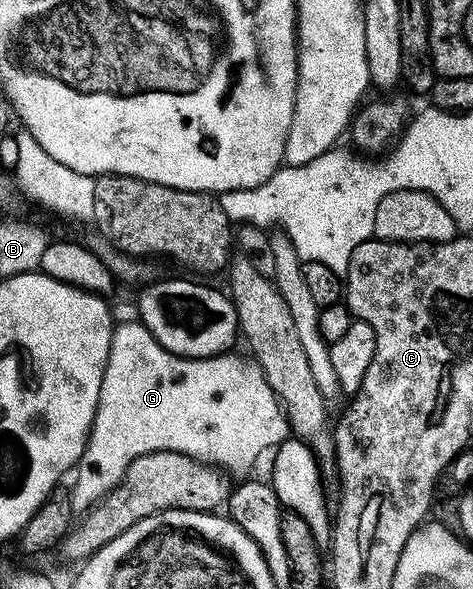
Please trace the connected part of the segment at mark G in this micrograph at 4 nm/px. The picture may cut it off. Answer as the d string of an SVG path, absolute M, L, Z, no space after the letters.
M132 320L120 326L118 323L111 332L109 360L101 380L101 396L91 435L74 471L75 483L69 489L72 511L90 510L125 476L129 464L146 454L162 450L188 454L198 462L235 475L245 473L255 458L286 439L289 434L287 417L283 415L275 393L257 363L244 358L234 358L231 352L213 358L182 358L161 348L142 322Z

